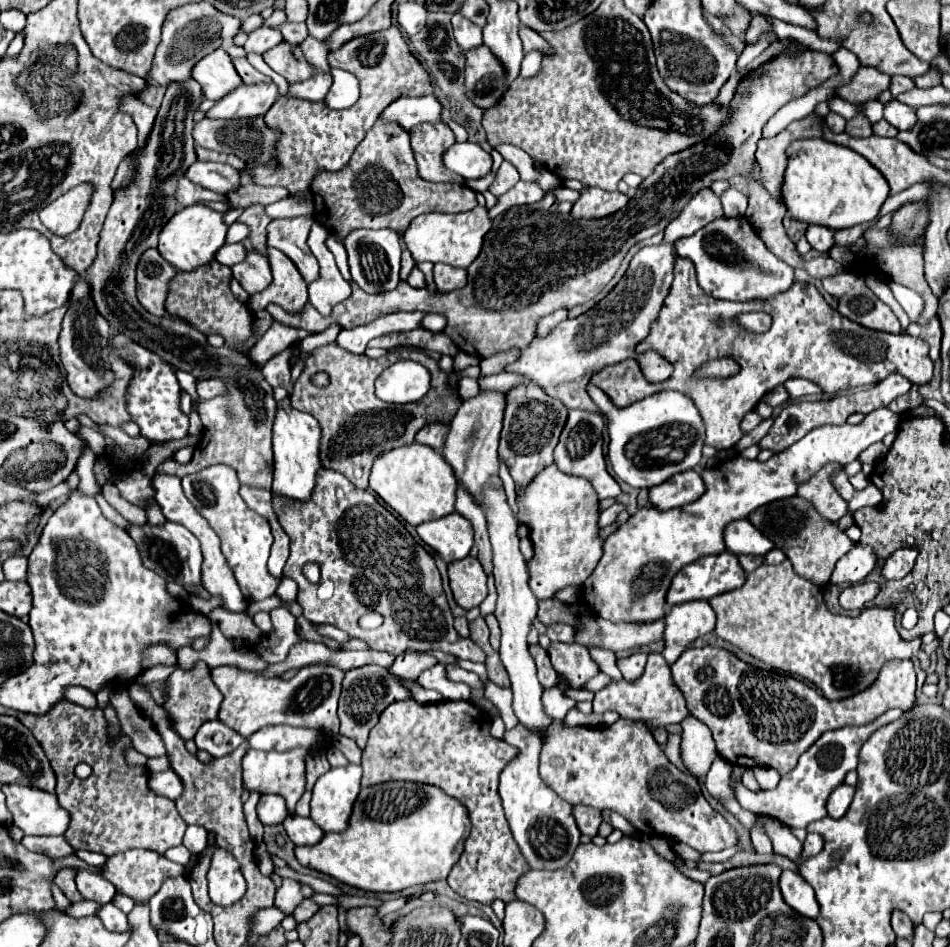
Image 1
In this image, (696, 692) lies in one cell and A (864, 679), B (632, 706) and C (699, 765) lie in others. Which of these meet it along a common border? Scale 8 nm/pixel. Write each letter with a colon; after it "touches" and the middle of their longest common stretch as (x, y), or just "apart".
A: touches (843, 697)
B: touches (680, 691)
C: touches (709, 730)

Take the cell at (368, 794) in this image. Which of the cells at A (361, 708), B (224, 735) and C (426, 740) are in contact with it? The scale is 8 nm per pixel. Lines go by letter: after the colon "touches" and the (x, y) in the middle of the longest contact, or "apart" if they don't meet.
A: apart
B: apart
C: touches (446, 795)

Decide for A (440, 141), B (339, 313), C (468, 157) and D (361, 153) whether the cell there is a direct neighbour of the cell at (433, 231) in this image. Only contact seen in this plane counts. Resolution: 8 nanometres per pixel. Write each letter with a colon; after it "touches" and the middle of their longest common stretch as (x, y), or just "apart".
A: apart
B: touches (482, 244)
C: apart
D: touches (437, 211)

